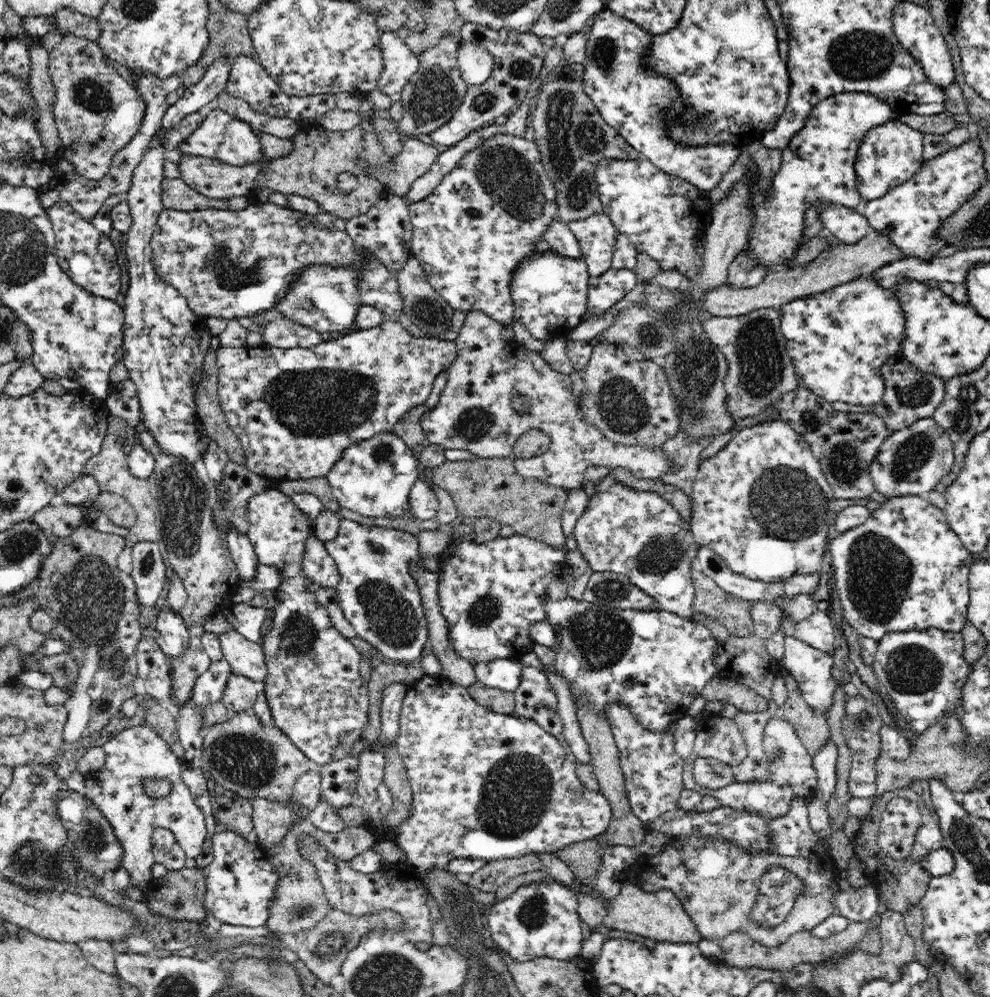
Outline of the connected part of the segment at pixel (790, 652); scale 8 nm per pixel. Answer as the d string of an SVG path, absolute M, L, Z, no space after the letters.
M788 635L785 636L784 648L783 665L788 670L788 674L796 679L801 696L813 710L827 714L833 704L834 689L837 686L831 673L835 666L833 654L822 652L804 641Z

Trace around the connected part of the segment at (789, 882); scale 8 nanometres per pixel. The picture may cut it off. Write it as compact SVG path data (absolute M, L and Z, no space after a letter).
M770 866L761 878L757 900L750 910L750 921L764 927L784 923L803 884L804 880L783 866Z

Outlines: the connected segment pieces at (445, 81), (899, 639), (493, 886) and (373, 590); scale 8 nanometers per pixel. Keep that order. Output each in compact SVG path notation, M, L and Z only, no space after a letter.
M446 33L436 46L426 51L419 59L419 69L404 85L400 103L404 107L402 118L398 121L400 130L412 138L424 137L433 130L445 125L451 118L467 92L467 82L456 69L456 42L450 33Z
M926 628L888 632L877 642L872 664L874 675L898 713L907 718L912 729L921 734L943 718L960 714L962 685L966 684L972 665L964 659L961 633Z
M534 853L516 858L487 861L482 868L471 874L468 884L482 892L494 892L518 874L534 872L534 870L544 870L542 861Z
M339 519L338 534L333 540L326 541L325 547L338 567L337 600L357 636L369 642L388 660L404 660L406 664L416 660L428 638L428 622L418 585L408 573L408 563L415 560L430 572L438 572L440 555L421 558L417 535L411 532L346 519Z

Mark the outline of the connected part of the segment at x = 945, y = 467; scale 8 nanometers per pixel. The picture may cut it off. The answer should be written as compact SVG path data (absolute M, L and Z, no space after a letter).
M933 417L921 418L910 426L893 432L882 442L876 458L868 468L872 475L875 496L880 499L925 496L951 471L955 450L950 437Z

